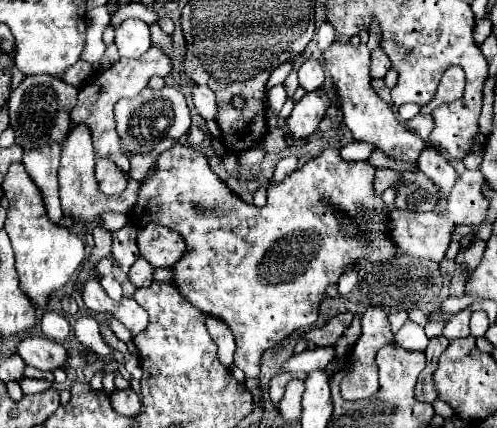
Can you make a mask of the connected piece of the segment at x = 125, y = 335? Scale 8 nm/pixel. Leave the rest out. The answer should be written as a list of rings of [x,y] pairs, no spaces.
[[[114,317],[111,318],[110,328],[113,333],[126,344],[127,342],[130,342],[133,338],[131,332]]]

